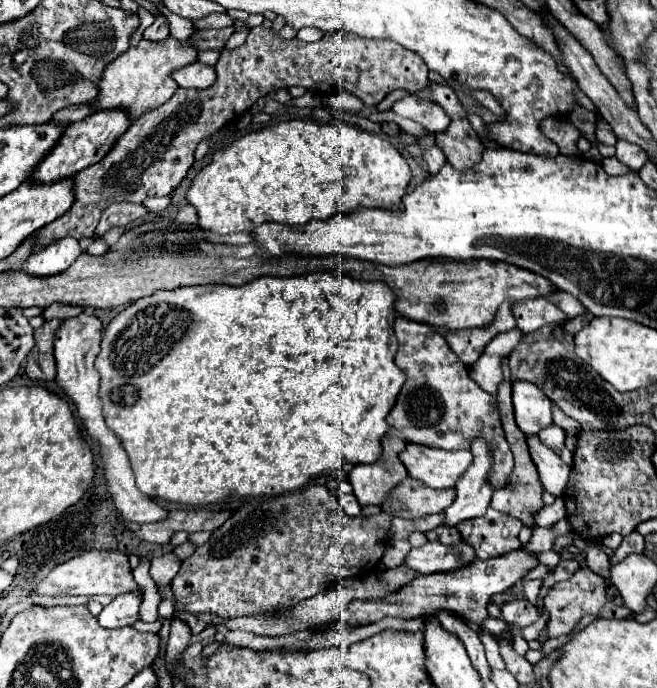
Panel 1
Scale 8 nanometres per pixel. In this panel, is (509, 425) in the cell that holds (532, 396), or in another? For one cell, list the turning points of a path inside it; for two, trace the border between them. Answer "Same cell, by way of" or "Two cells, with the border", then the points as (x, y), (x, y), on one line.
Two cells, with the border (514, 380), (514, 383), (512, 384), (512, 402), (514, 407), (515, 421), (517, 422), (519, 429), (526, 436)

